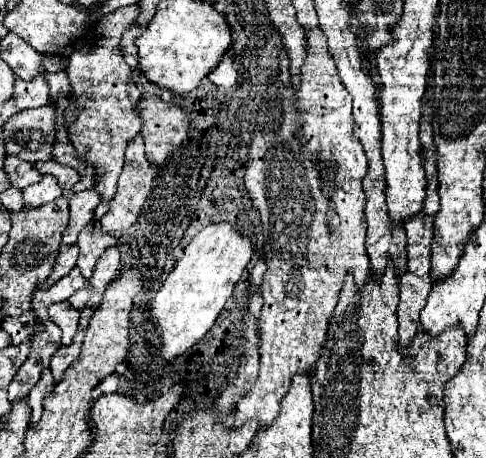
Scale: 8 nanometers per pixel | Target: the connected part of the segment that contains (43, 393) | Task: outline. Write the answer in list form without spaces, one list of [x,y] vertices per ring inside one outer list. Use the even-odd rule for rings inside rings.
[[[46,368],[44,370],[44,374],[42,374],[42,380],[30,390],[30,394],[28,394],[28,404],[30,404],[30,408],[32,408],[32,422],[30,422],[30,426],[36,426],[38,422],[40,422],[40,418],[42,418],[42,402],[44,402],[44,398],[52,392],[52,388],[54,388],[54,380],[52,380],[52,374],[50,374],[50,370]]]

